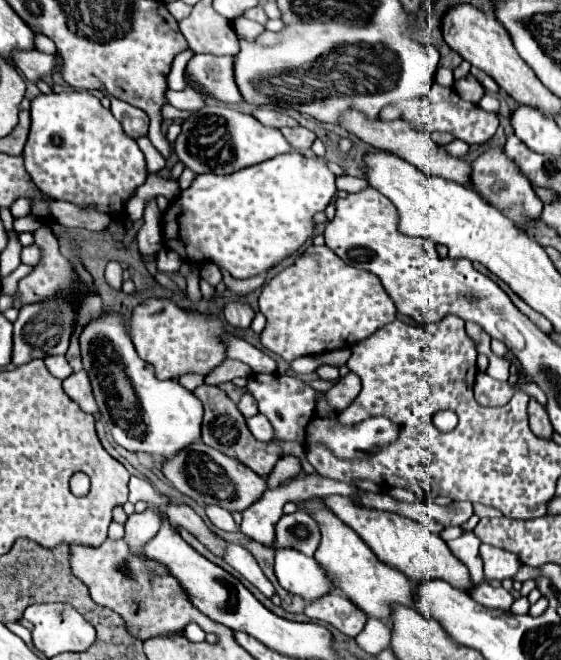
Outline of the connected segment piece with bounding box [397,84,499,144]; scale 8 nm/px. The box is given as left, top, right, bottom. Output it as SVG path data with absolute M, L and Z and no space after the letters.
M433 84L429 96L401 100L401 102L397 102L397 108L403 112L403 118L409 120L415 128L425 130L425 132L437 132L437 130L451 132L455 138L459 138L467 144L485 144L495 136L495 132L499 128L497 114L489 114L489 112L481 110L477 104L461 100L453 88L443 88L439 84Z

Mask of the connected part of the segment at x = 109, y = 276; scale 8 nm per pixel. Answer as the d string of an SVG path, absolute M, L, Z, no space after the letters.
M109 262L105 268L105 280L111 288L121 288L123 284L123 268L119 262Z

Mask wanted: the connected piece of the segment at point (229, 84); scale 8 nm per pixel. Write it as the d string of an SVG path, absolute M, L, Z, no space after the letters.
M197 54L189 62L189 78L205 86L205 92L211 94L213 98L227 104L237 104L243 100L243 96L235 84L233 62L233 56Z

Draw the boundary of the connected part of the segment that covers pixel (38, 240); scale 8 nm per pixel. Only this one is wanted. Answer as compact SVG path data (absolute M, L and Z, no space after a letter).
M41 226L35 234L35 244L41 248L41 262L31 274L19 280L19 300L21 304L41 302L57 292L69 291L77 287L77 276L65 256L61 256L57 240L51 230Z

